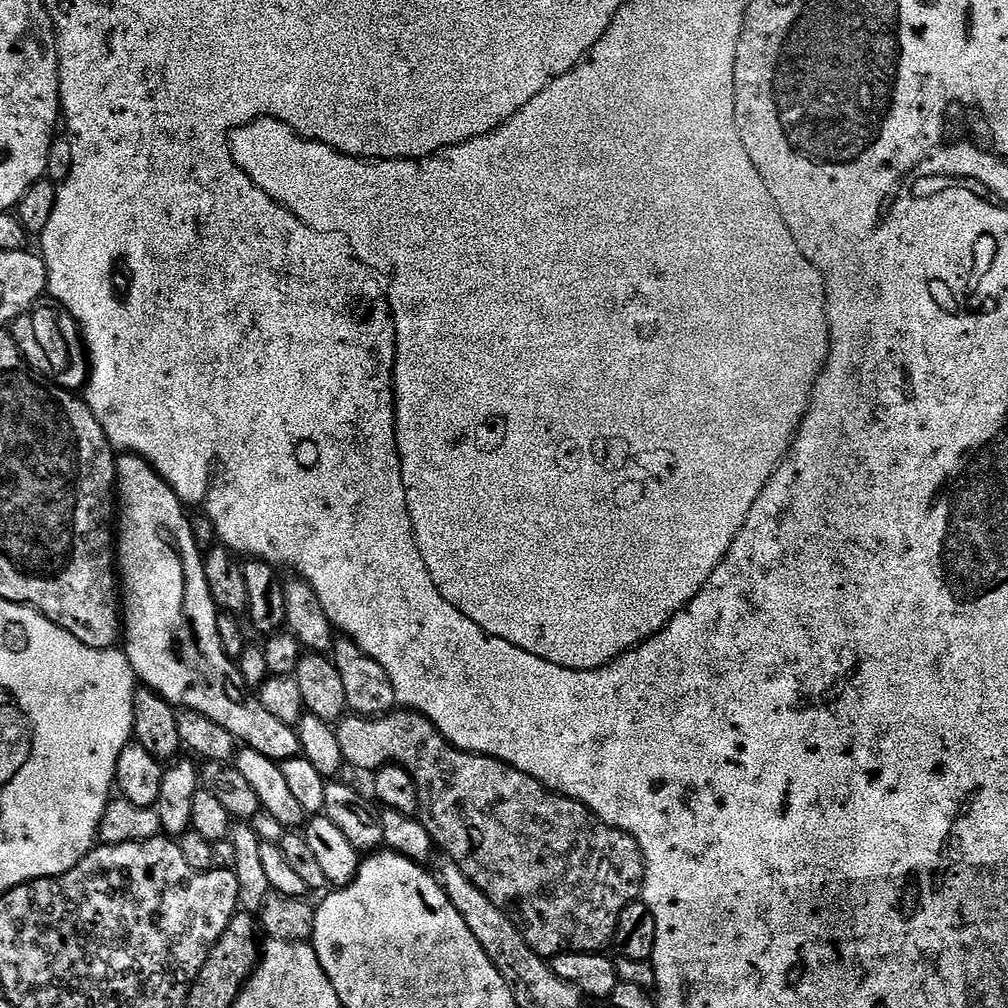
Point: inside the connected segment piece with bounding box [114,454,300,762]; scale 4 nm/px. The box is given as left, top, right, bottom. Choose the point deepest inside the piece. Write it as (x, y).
(169, 622)

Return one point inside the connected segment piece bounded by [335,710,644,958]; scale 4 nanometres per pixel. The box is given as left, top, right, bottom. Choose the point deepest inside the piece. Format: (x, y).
(564, 877)

